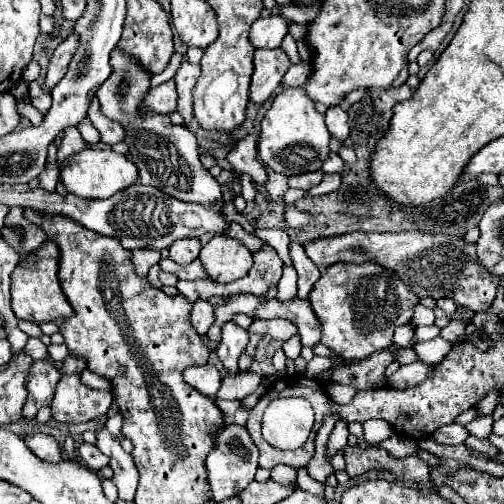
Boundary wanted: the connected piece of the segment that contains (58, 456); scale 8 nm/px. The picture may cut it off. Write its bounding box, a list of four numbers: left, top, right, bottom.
[24,434,62,462]

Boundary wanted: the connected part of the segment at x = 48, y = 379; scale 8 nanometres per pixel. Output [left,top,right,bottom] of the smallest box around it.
[24,360,60,418]

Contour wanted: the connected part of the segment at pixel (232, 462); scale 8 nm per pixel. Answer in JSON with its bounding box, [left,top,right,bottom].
[206,424,258,502]

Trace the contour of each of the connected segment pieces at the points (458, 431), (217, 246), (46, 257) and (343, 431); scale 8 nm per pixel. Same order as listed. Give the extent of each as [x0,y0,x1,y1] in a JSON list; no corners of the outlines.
[[432,424,468,444],[198,236,252,282],[10,240,72,324],[328,420,348,456]]

